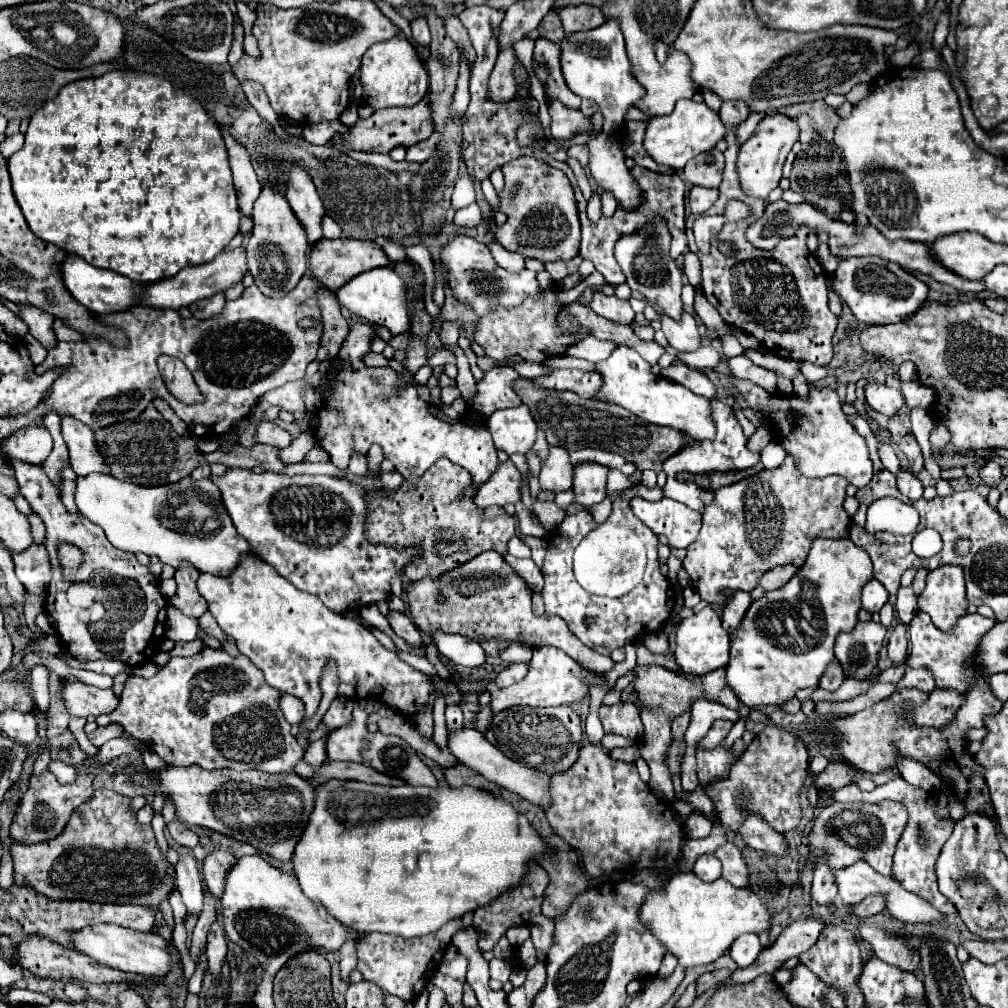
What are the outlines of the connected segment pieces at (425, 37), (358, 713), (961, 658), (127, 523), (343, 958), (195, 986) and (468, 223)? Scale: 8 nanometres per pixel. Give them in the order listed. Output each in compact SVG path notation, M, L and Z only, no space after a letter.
M424 18L412 20L412 38L414 38L416 44L428 46L428 42L430 42L430 30L428 30L428 24L426 24Z
M366 698L366 700L358 700L354 704L354 712L352 712L352 722L348 726L342 726L340 730L332 730L326 736L326 750L328 750L328 758L336 758L336 760L348 760L348 762L360 762L366 766L376 768L378 772L384 772L388 776L394 778L402 778L412 786L436 786L434 774L430 772L430 768L418 758L418 754L398 736L392 734L382 734L382 732L368 732L366 728L366 718L378 710L378 700L376 698Z
M916 612L908 626L910 634L910 654L908 654L908 666L910 668L926 668L934 676L936 686L944 686L950 690L956 690L960 694L966 694L972 686L976 686L980 680L986 680L976 666L976 646L980 644L980 638L994 626L996 622L990 618L984 618L980 614L966 614L958 618L956 626L952 630L940 630L932 624L928 614Z
M88 474L76 478L76 490L74 500L80 510L90 522L98 524L108 540L126 552L144 552L148 556L156 554L162 558L162 562L170 566L178 566L180 560L190 560L200 572L210 572L218 576L230 574L230 570L236 566L238 558L242 554L252 552L248 542L236 534L236 528L232 526L232 520L228 518L228 512L222 506L220 490L212 486L212 482L194 480L194 478L182 478L180 482L166 484L166 486L138 486L132 482L118 480L108 474Z
M346 942L344 948L340 948L340 968L342 980L348 984L348 974L352 968L356 968L356 942Z
M208 960L207 966L196 966L193 976L190 978L190 992L198 994L200 992L200 984L202 984L204 972L208 969Z
M470 204L462 210L458 210L456 216L454 216L454 224L460 226L460 228L476 228L482 220L484 218L482 218L482 212L480 212L478 204Z

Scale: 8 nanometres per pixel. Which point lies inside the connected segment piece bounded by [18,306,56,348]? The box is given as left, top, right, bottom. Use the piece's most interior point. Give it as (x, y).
(40, 324)

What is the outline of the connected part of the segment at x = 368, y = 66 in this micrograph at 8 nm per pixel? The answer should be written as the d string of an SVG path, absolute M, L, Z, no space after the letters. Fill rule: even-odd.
M396 36L366 50L360 64L360 82L364 88L364 102L374 110L388 106L414 106L428 90L428 72L422 66L414 46L404 36Z

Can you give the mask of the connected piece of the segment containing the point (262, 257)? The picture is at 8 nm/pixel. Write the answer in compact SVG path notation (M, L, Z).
M270 182L262 186L262 192L252 208L252 220L254 228L248 238L248 270L254 276L256 286L270 298L282 298L288 294L298 280L304 276L308 268L308 236L304 226L300 226L300 220L296 214L292 214L292 208L288 206L284 194L280 194Z

